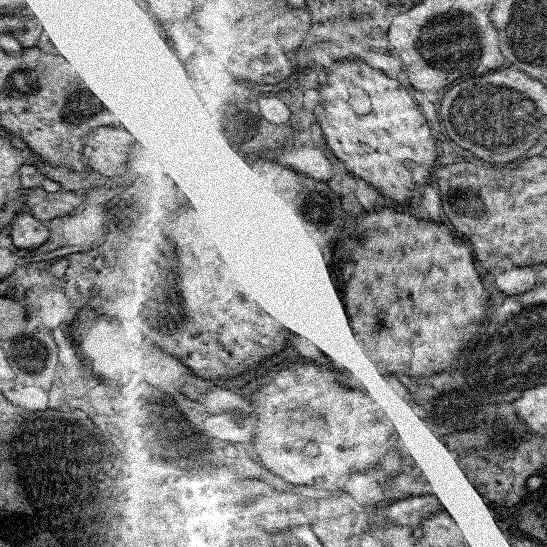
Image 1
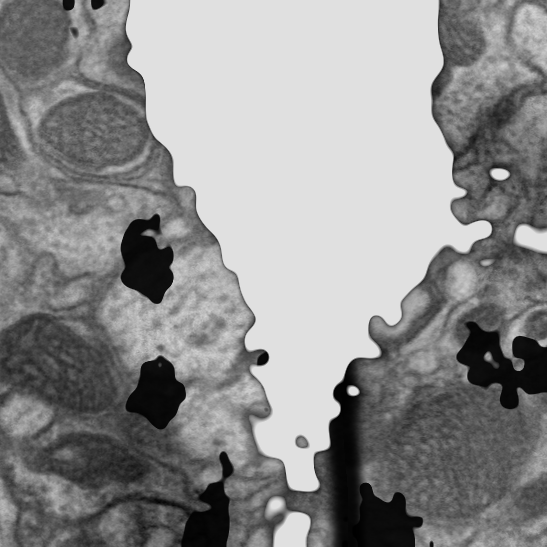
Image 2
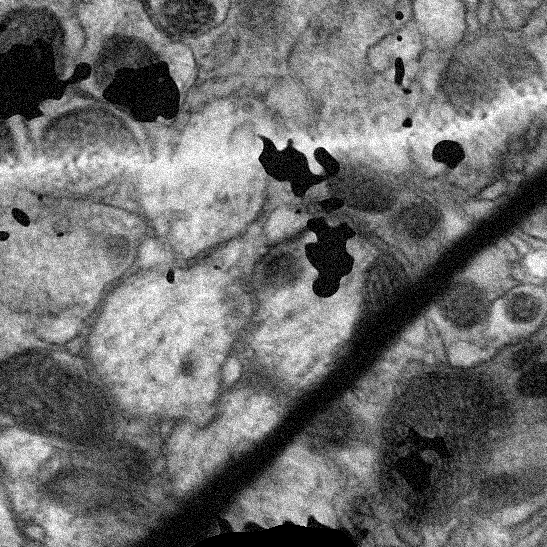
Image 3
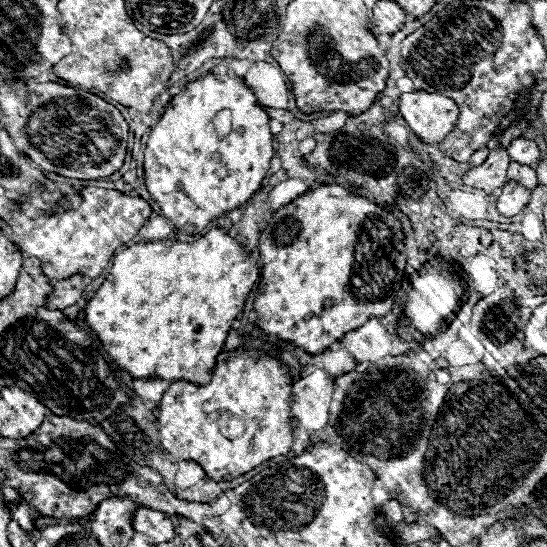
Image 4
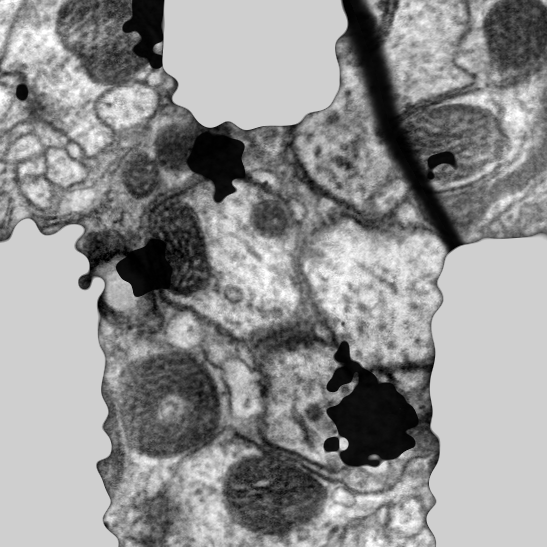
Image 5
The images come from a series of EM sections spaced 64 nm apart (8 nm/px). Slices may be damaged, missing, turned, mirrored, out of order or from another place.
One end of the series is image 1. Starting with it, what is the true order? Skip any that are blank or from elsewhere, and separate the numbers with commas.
1, 3, 2, 4, 5

